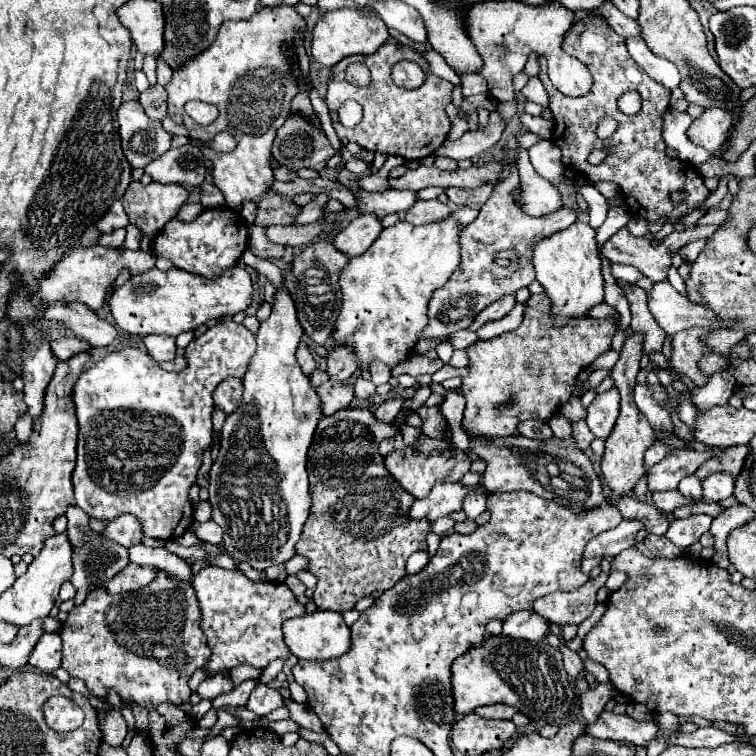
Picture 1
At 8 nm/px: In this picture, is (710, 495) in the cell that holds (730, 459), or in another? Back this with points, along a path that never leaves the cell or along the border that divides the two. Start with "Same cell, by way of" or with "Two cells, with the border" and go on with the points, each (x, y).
Two cells, with the border (702, 481), (705, 478), (712, 476), (713, 474), (721, 472), (724, 472), (726, 475), (731, 475), (735, 479)

